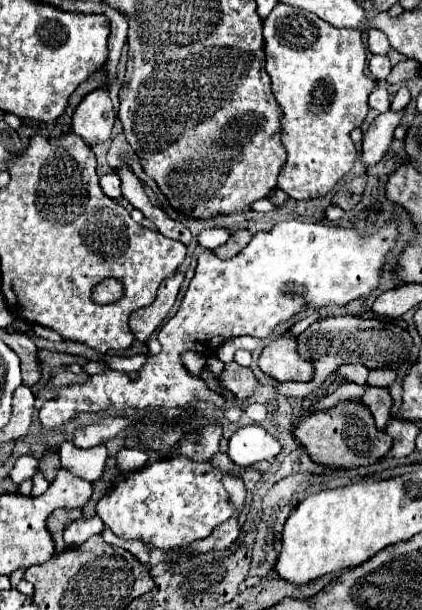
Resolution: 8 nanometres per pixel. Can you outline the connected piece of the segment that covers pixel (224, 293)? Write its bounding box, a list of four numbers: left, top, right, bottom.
[40,218,400,428]

